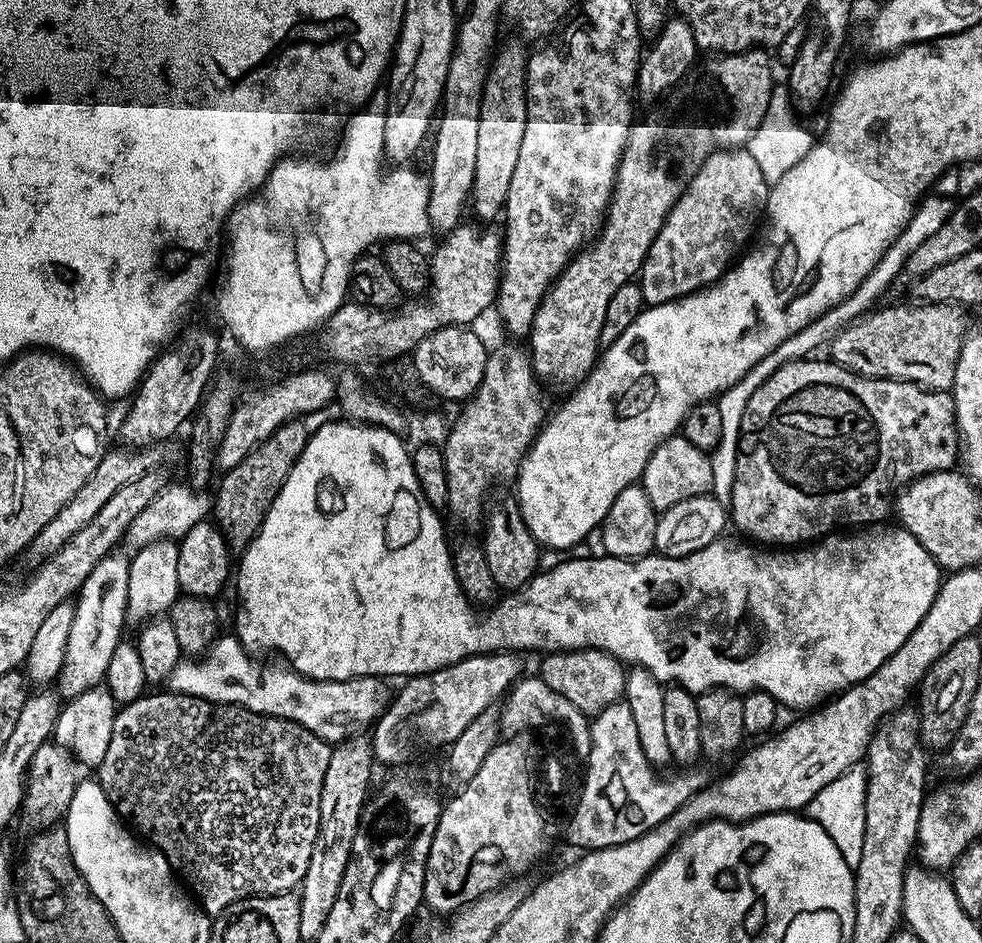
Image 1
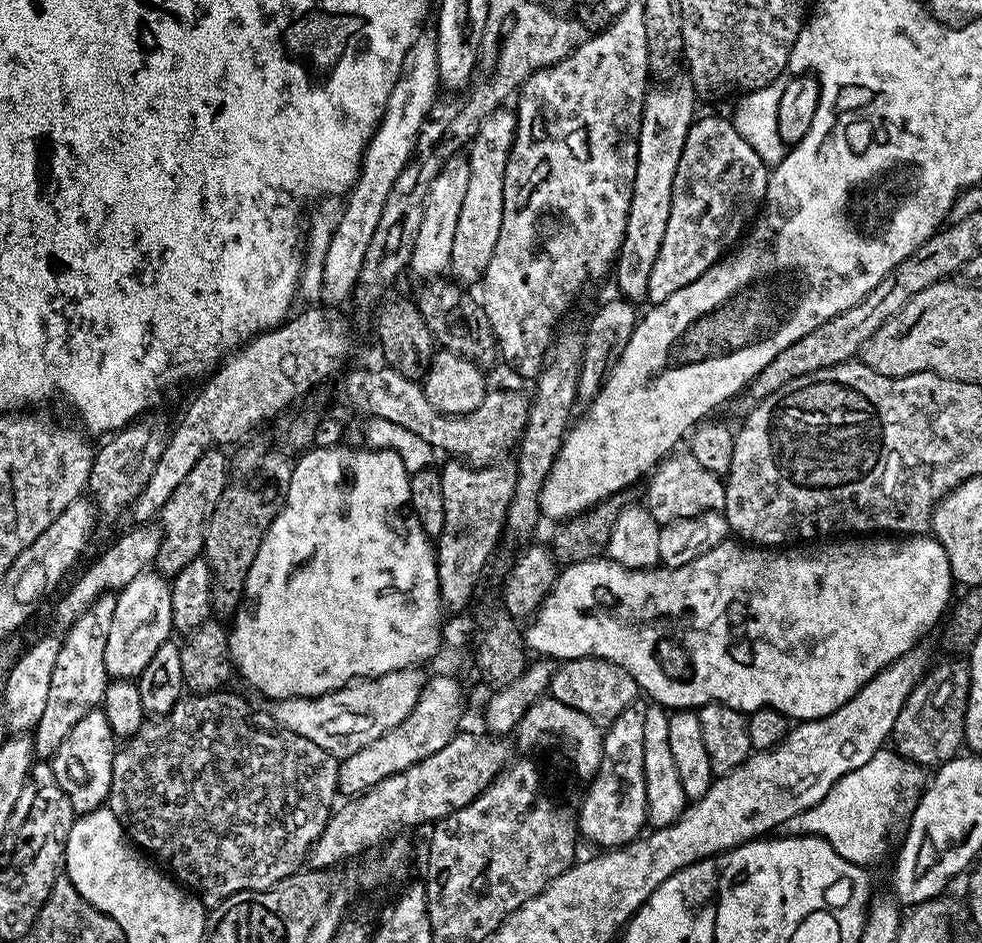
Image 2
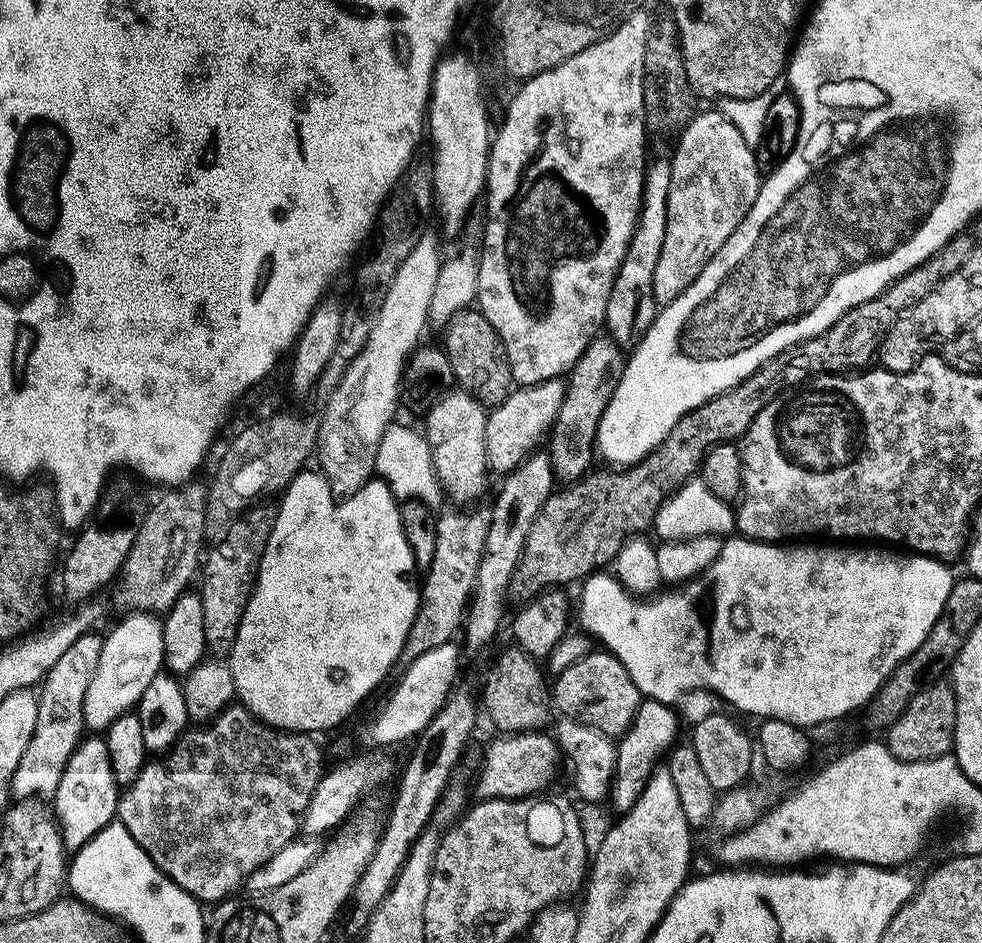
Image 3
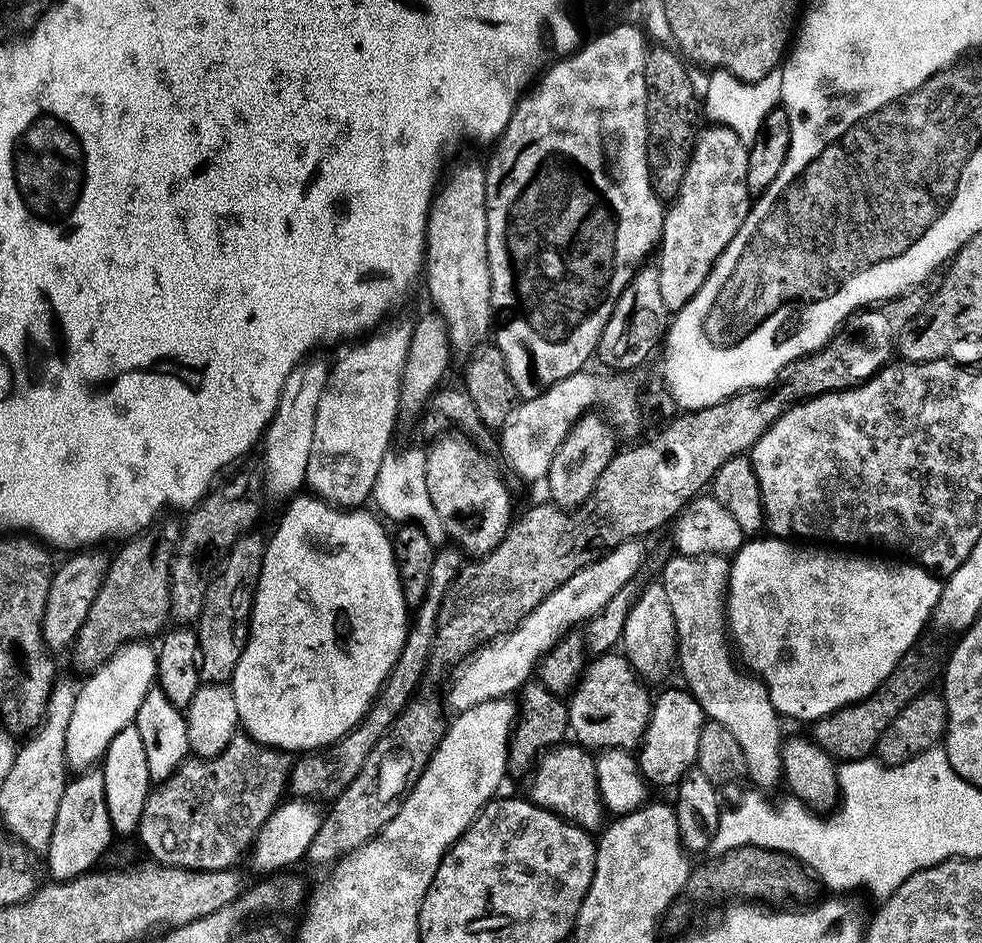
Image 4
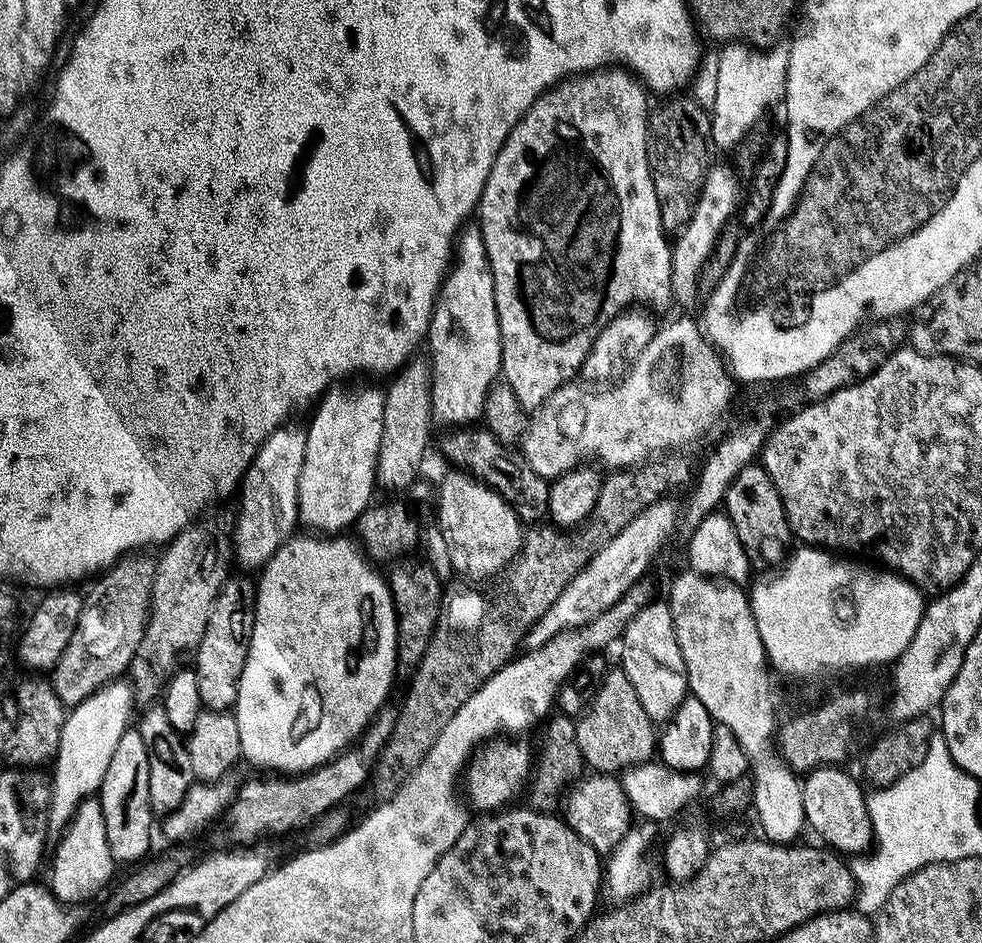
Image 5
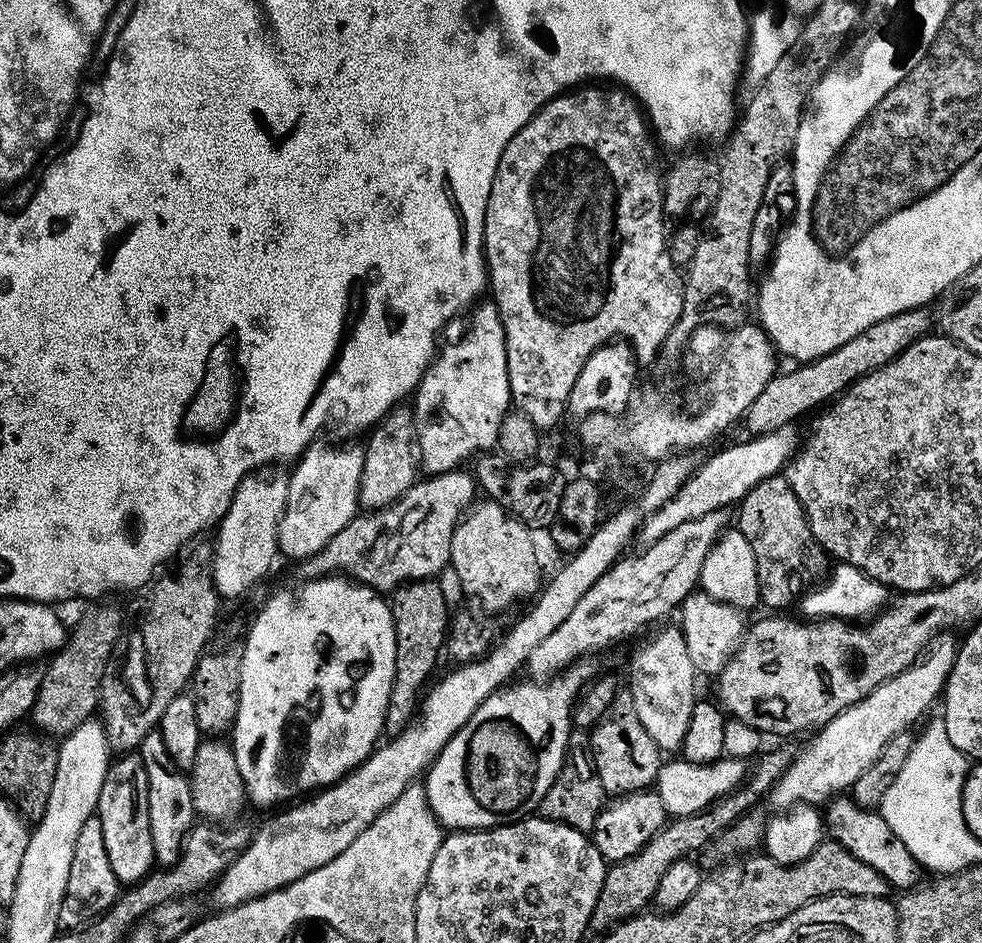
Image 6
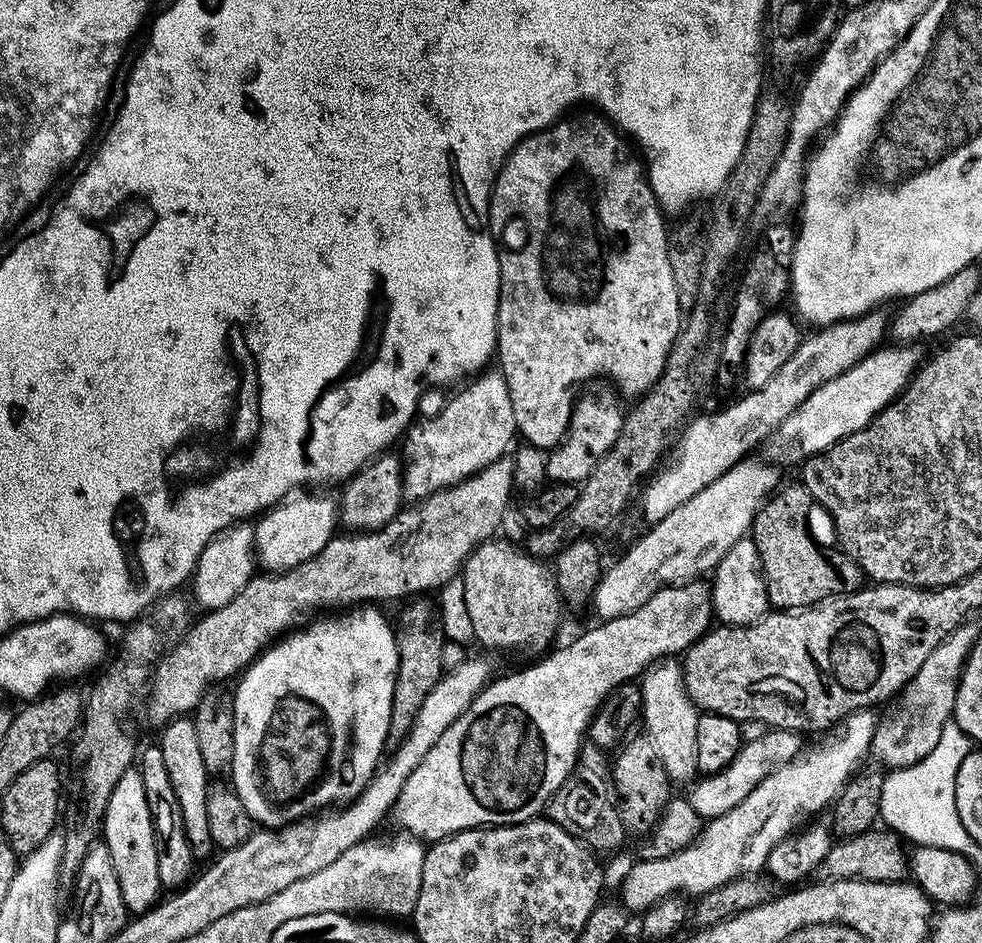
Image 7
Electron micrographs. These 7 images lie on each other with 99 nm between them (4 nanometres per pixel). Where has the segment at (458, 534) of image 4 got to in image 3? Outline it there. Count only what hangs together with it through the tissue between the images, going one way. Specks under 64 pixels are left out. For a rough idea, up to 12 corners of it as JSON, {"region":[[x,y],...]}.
{"region":[[449,390],[423,417],[436,477],[468,506],[488,488],[488,412]]}

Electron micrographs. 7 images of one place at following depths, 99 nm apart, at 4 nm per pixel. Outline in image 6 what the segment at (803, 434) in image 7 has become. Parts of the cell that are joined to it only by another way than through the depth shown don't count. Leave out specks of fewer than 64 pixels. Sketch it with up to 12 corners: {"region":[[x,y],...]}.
{"region":[[789,426],[714,453],[658,511],[641,545],[735,505],[798,451]]}

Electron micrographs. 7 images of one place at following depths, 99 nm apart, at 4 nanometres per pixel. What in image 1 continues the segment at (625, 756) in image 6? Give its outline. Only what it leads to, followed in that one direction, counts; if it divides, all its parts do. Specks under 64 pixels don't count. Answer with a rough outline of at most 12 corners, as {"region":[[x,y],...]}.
{"region":[[597,648],[548,652],[540,680],[591,718],[621,703],[628,673]]}

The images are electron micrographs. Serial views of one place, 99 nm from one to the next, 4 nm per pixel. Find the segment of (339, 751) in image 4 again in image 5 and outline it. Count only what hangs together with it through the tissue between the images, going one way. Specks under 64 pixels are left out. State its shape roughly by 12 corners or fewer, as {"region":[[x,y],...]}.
{"region":[[386,702],[310,772],[241,783],[229,845],[315,825],[370,780],[399,713]]}

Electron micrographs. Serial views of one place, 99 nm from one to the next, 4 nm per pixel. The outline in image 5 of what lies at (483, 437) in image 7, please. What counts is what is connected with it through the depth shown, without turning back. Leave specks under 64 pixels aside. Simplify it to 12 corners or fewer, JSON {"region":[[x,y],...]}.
{"region":[[479,227],[457,235],[428,324],[437,425],[483,417],[501,375]]}

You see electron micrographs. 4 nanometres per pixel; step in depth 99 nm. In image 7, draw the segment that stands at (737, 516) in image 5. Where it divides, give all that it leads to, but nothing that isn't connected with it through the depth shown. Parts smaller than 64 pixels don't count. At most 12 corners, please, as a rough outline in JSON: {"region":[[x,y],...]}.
{"region":[[803,483],[760,505],[750,529],[769,605],[811,608],[862,584],[820,548]]}

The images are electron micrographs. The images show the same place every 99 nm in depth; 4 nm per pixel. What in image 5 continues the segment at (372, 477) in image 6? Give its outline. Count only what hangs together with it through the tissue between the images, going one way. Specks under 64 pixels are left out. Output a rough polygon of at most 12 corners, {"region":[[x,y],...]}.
{"region":[[427,359],[383,389],[381,489],[410,487],[434,429]]}

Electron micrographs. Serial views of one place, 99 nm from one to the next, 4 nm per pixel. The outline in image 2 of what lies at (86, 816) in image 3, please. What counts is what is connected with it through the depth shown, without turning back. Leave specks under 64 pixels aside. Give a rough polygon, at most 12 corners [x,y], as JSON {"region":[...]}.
{"region":[[103,710],[50,757],[76,814],[105,807],[118,738]]}

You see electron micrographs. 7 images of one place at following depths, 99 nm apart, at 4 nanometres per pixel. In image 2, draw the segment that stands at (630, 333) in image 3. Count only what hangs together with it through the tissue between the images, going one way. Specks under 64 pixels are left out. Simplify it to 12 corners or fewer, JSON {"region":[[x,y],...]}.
{"region":[[687,74],[644,98],[617,293],[647,301],[698,95]]}

